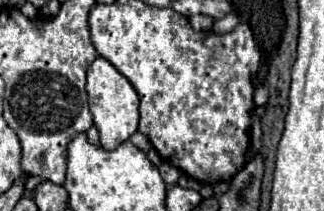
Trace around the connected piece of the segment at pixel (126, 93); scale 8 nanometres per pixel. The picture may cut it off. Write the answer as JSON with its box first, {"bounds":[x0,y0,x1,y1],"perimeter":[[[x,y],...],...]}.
{"bounds":[87,56,139,150],"perimeter":[[[101,56],[87,70],[87,94],[89,94],[93,124],[99,130],[99,142],[105,150],[115,150],[121,142],[129,140],[133,132],[137,132],[139,96],[131,86],[131,82],[123,74],[119,74],[111,62],[107,62]]]}

